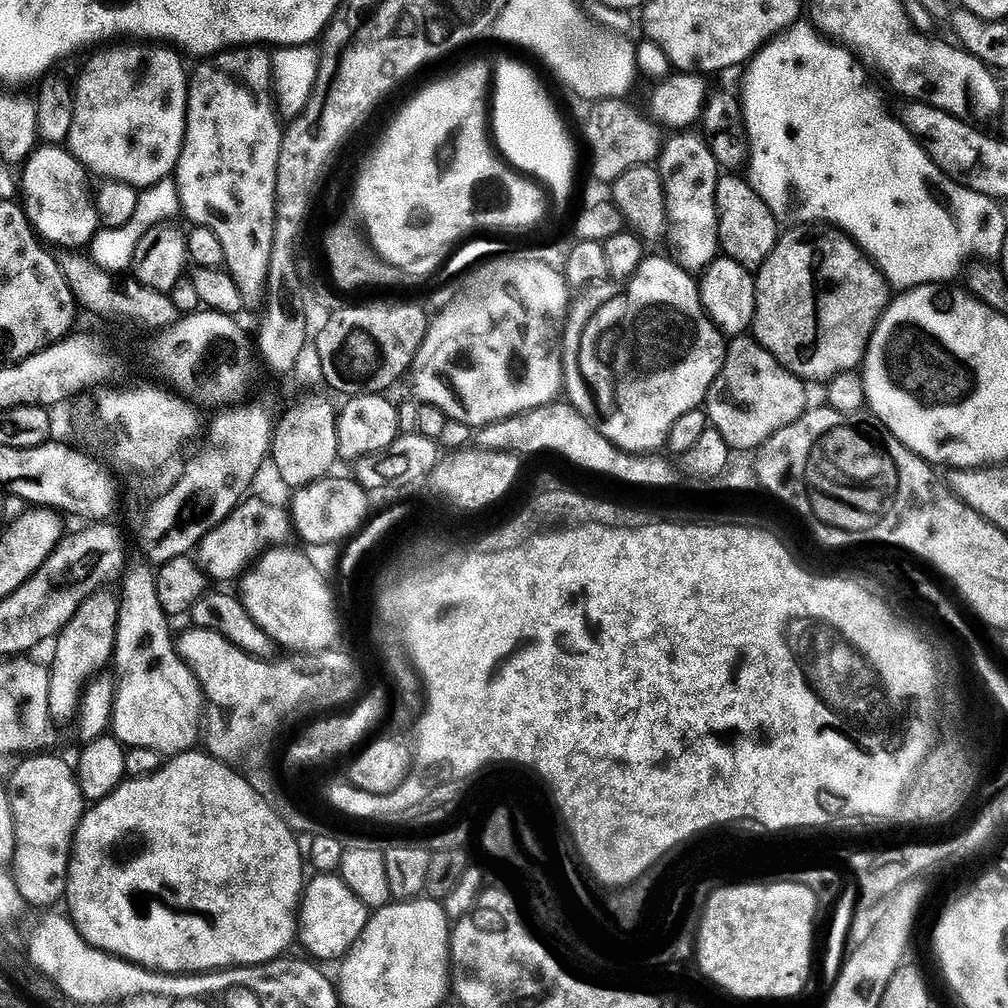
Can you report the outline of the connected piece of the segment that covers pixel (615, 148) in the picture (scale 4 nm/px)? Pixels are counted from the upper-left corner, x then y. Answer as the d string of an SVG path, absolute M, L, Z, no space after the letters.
M620 98L597 100L591 105L584 120L584 140L592 151L592 176L601 180L604 186L611 184L626 170L639 164L651 165L661 149L660 132L638 112L634 112Z

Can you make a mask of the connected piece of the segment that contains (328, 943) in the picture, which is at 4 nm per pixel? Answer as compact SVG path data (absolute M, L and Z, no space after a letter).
M316 874L311 877L310 883L304 889L302 903L298 913L298 940L308 947L307 955L313 961L322 960L343 961L344 957L352 951L356 945L356 940L362 934L362 930L368 925L369 909L363 907L359 900L353 897L350 886L346 886L344 881L336 874Z

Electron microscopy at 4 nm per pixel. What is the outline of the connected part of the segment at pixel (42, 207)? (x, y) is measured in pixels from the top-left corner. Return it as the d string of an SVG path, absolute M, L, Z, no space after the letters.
M49 142L43 146L37 147L22 164L22 207L32 227L49 245L65 244L68 250L83 249L102 228L93 193L88 193L89 173L67 147Z

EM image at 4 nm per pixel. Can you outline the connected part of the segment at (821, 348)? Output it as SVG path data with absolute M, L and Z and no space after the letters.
M788 230L782 238L777 239L774 250L760 265L755 273L756 309L750 329L751 335L787 372L794 373L805 382L836 377L840 373L851 373L852 367L861 363L864 349L868 347L868 338L872 331L864 328L860 320L852 324L832 324L840 316L874 316L880 319L890 296L884 293L886 281L880 275L875 264L864 255L853 240L846 244L847 236L820 236L817 240L800 240L799 231Z

